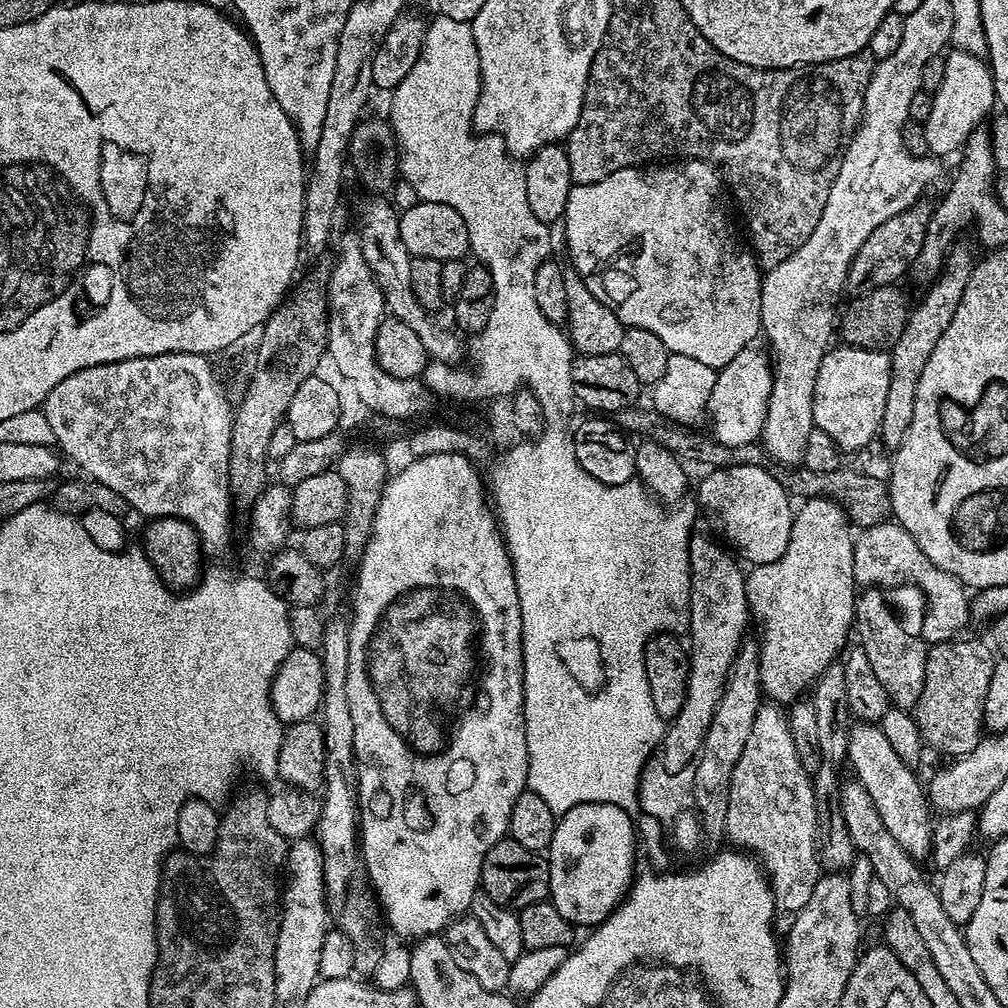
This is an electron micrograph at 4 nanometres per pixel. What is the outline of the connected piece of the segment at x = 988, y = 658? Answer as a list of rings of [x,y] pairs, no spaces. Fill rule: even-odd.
[[[949,642],[947,644],[934,644],[928,649],[926,658],[926,682],[922,682],[922,698],[918,698],[914,709],[914,717],[918,730],[921,732],[923,743],[930,749],[937,748],[945,752],[948,758],[963,757],[974,750],[982,739],[984,728],[984,703],[986,690],[990,687],[990,674],[994,674],[997,657],[987,643],[960,644]]]

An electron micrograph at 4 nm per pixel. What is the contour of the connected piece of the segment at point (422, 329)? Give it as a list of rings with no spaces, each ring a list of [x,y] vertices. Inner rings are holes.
[[[364,194],[356,204],[356,228],[360,237],[362,258],[366,258],[366,266],[370,266],[370,274],[374,274],[374,282],[378,282],[378,290],[382,290],[382,298],[387,315],[391,319],[410,326],[414,334],[418,334],[422,346],[426,346],[429,357],[436,362],[456,362],[460,355],[465,355],[466,348],[460,345],[461,337],[455,331],[447,332],[436,325],[437,317],[428,312],[414,298],[414,290],[410,286],[410,262],[412,255],[406,250],[406,242],[402,242],[400,233],[400,217],[397,209],[392,209],[388,200],[383,200],[380,194]]]

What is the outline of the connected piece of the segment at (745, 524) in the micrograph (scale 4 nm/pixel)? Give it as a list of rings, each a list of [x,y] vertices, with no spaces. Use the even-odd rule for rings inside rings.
[[[759,464],[711,469],[694,497],[703,519],[705,516],[717,532],[715,535],[741,561],[749,560],[752,566],[778,562],[778,558],[786,554],[792,529],[794,504],[790,493],[781,477],[766,469]]]

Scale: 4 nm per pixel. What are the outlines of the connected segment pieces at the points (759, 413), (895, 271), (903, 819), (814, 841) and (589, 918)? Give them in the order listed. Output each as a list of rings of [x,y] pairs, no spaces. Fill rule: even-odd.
[[[743,348],[726,367],[717,371],[713,379],[706,412],[713,420],[711,435],[719,444],[753,444],[759,439],[764,428],[766,406],[772,389],[772,367],[769,355],[755,348]]]
[[[917,202],[906,211],[894,214],[894,218],[886,218],[886,222],[882,222],[882,226],[878,226],[878,230],[874,230],[866,242],[862,242],[854,262],[848,268],[847,287],[853,288],[853,293],[863,294],[897,283],[901,279],[899,276],[907,273],[915,264],[924,245],[931,217],[932,208],[924,205],[924,202]]]
[[[856,722],[850,730],[847,763],[852,764],[855,779],[866,786],[866,794],[874,798],[874,807],[878,810],[878,818],[882,818],[882,826],[890,830],[890,835],[907,856],[917,862],[929,859],[932,851],[932,829],[934,816],[930,811],[929,799],[926,797],[925,785],[915,776],[914,768],[902,762],[897,752],[890,746],[889,739],[875,723]]]
[[[765,703],[754,718],[754,726],[750,726],[750,738],[746,738],[746,746],[742,746],[742,754],[738,764],[734,766],[734,774],[728,787],[726,802],[727,839],[733,840],[737,849],[754,854],[768,883],[772,886],[772,897],[776,899],[775,927],[787,930],[791,927],[793,917],[799,914],[814,886],[822,875],[822,865],[818,855],[818,825],[816,823],[816,803],[812,789],[812,776],[804,769],[798,758],[798,750],[794,750],[794,738],[790,738],[788,717],[783,707],[775,703]]]
[[[586,802],[566,810],[557,819],[554,838],[550,842],[546,859],[550,886],[550,903],[574,926],[600,924],[623,902],[637,875],[636,852],[638,856],[638,828],[633,817],[626,810],[606,802]]]

